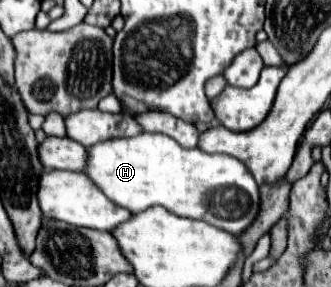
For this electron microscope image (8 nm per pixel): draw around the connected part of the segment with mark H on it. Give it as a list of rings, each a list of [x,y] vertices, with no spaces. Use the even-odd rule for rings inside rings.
[[[141,133],[131,139],[107,139],[105,143],[95,143],[87,147],[89,163],[85,167],[85,175],[89,175],[91,183],[99,187],[113,203],[139,213],[153,205],[163,205],[167,211],[189,217],[189,219],[203,219],[209,225],[225,229],[229,233],[245,231],[257,217],[259,211],[259,191],[255,179],[249,175],[247,167],[231,155],[209,155],[201,149],[185,149],[177,141],[169,139],[167,135],[157,133]]]

